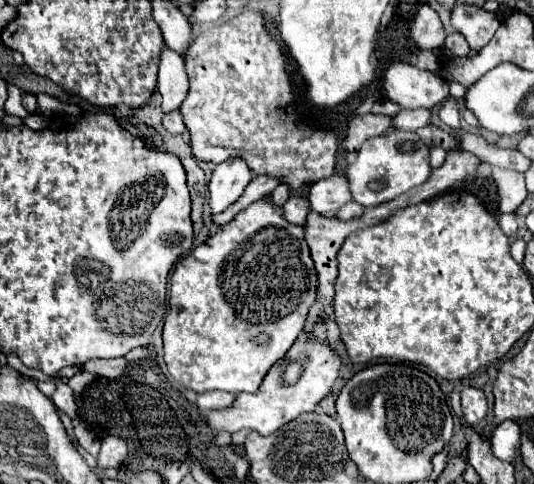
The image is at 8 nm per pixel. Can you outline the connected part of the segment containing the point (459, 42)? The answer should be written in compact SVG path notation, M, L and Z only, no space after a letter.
M450 33L446 37L446 49L450 49L454 55L462 57L462 55L468 55L470 53L470 47L466 43L466 39L460 35L460 33Z

